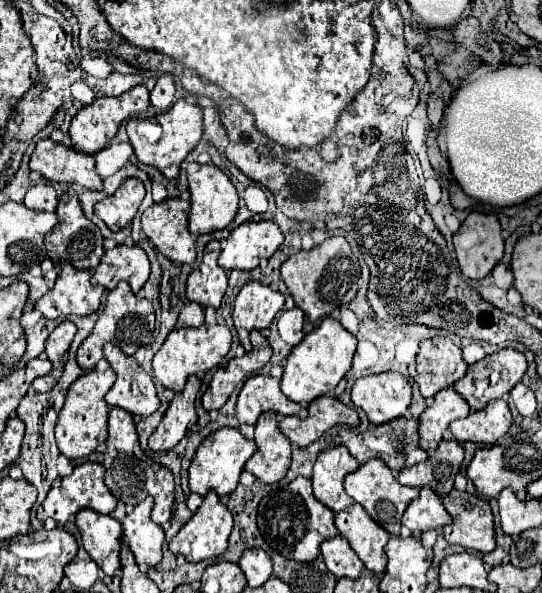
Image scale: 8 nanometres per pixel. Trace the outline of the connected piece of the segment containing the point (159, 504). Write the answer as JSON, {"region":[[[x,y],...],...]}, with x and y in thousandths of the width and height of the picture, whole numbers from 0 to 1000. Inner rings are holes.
{"region":[[[221,688],[203,691],[199,708],[199,742],[196,742],[196,766],[192,766],[192,786],[196,786],[196,820],[218,843],[225,843],[232,853],[247,853],[262,847],[269,836],[284,836],[284,857],[280,857],[280,877],[288,884],[303,884],[317,870],[317,850],[321,850],[321,809],[317,796],[303,789],[299,782],[288,782],[255,749],[255,732],[247,718],[244,698]]]}

